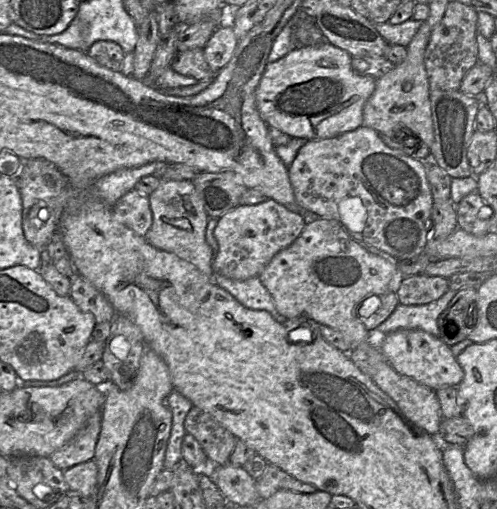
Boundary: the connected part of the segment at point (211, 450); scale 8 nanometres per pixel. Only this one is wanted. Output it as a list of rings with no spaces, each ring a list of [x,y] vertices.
[[[193,406],[185,418],[184,427],[186,433],[201,445],[211,463],[229,463],[237,439],[209,413]]]

